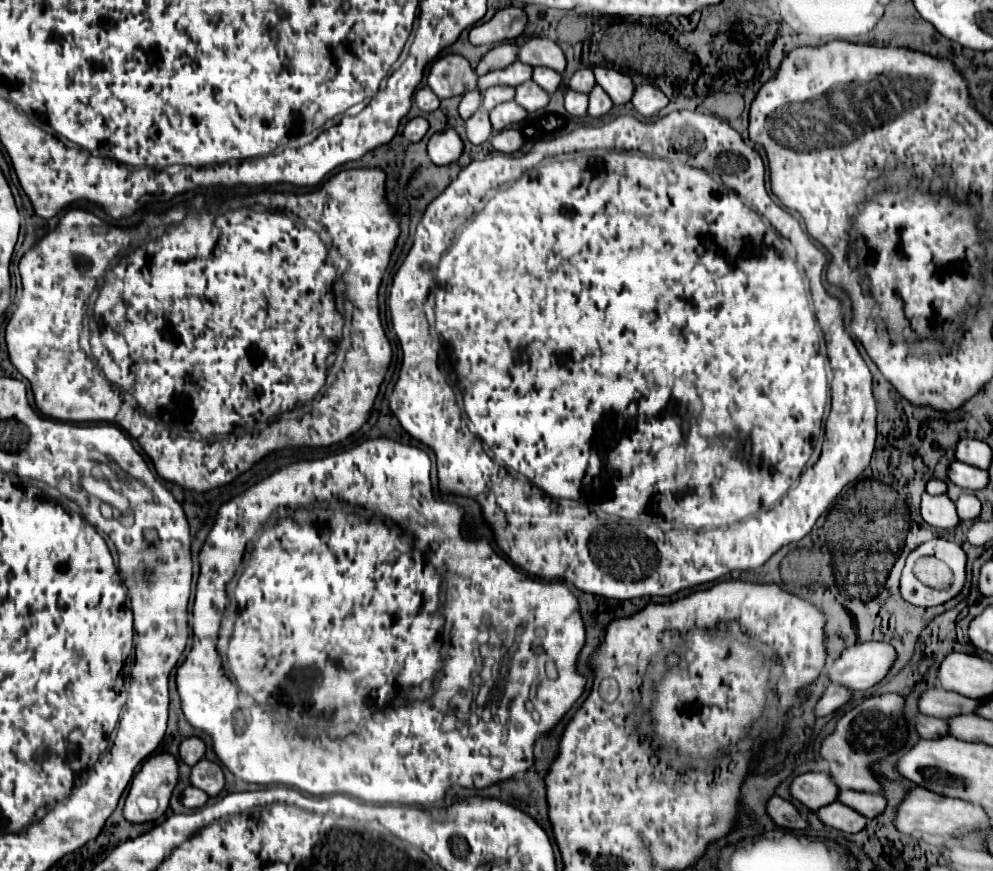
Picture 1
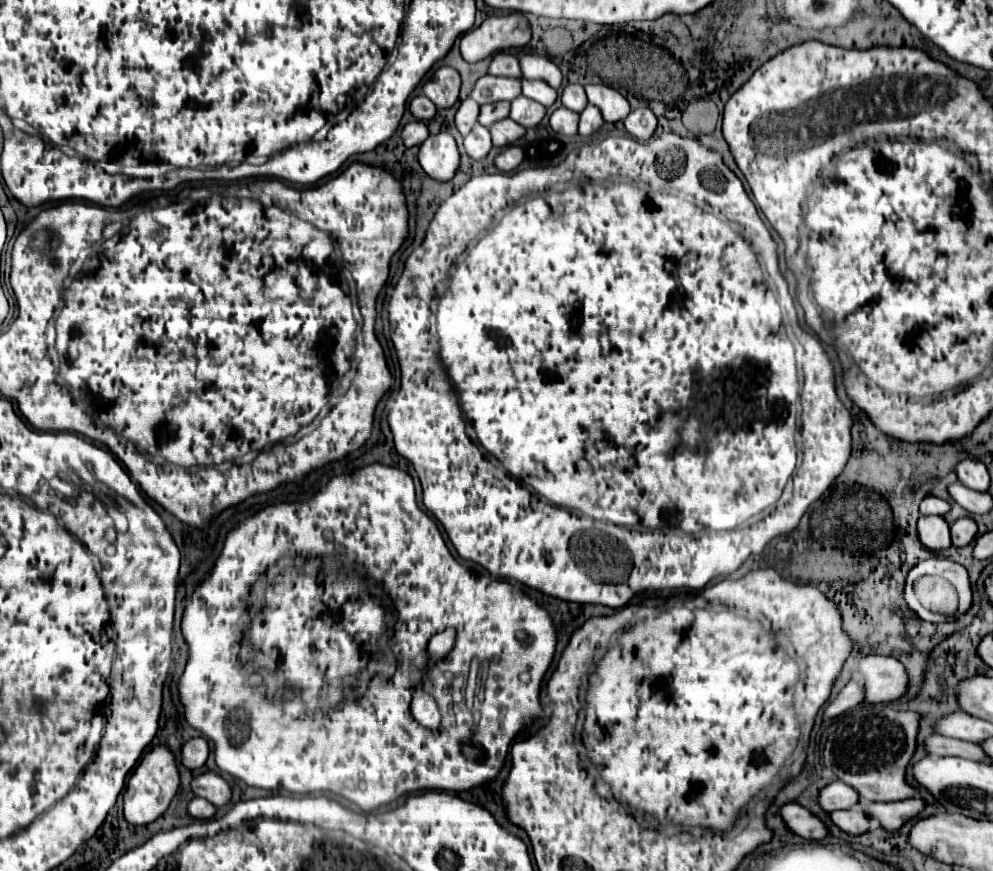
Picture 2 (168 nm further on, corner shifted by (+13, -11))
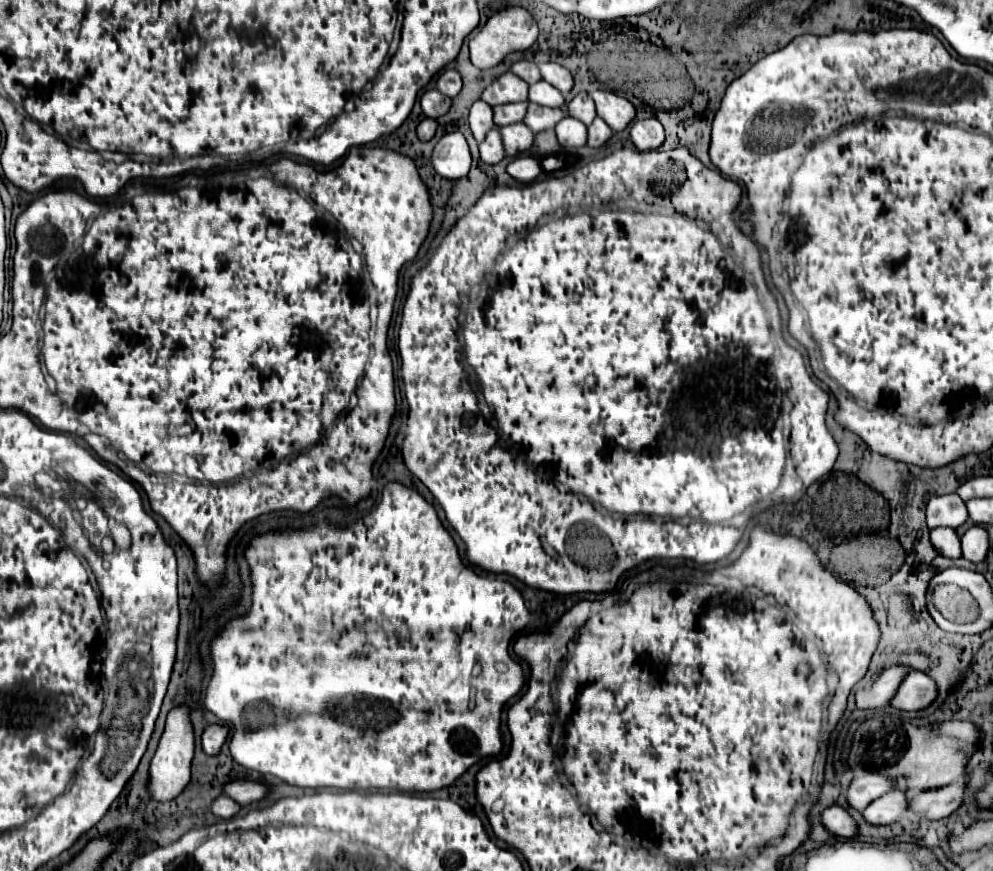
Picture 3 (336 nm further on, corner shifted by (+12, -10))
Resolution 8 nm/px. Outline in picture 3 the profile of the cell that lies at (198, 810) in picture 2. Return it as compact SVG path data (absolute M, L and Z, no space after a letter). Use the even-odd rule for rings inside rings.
M220 796L212 804L212 812L216 816L220 816L220 818L226 818L226 820L232 818L232 816L236 816L240 810L242 810L242 806L238 802L234 802L232 798L228 798L228 796Z

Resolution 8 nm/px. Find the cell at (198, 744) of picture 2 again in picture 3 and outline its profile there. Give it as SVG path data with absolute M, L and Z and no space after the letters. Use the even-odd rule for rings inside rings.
M210 724L204 730L204 734L202 734L202 748L204 748L204 752L210 754L210 756L218 754L222 744L228 738L228 732L230 732L230 726L226 726L226 724Z

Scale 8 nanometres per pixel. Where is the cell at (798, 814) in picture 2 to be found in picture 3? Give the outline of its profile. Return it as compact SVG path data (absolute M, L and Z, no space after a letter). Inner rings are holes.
M832 806L832 808L824 810L822 822L824 822L826 830L830 830L832 834L842 836L842 838L854 838L858 832L856 820L840 806Z

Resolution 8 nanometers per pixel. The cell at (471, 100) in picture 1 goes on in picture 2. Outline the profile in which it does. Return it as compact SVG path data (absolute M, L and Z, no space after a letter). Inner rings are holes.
M471 97L459 105L455 115L455 127L459 129L461 135L467 135L471 131L471 127L477 123L477 115L479 115L479 105Z

